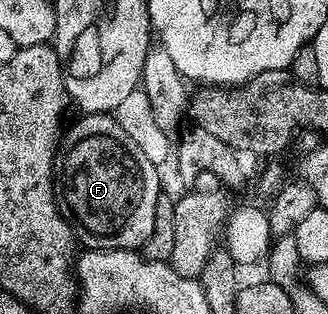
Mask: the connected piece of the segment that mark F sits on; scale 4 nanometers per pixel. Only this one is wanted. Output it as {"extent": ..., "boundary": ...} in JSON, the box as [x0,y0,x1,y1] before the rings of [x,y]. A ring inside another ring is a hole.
{"extent":[53,114,163,250],"boundary":[[[85,114],[60,137],[57,157],[53,159],[53,199],[57,201],[59,214],[69,224],[73,239],[89,250],[123,248],[137,250],[145,243],[155,226],[155,206],[163,194],[158,165],[152,164],[127,138],[127,133],[118,126],[109,114]]]}

